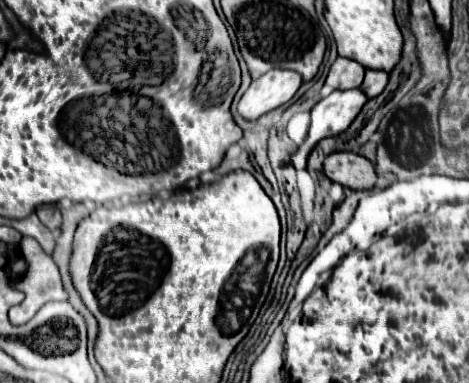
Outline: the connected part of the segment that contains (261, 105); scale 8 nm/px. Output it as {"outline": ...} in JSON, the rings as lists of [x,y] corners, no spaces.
{"outline":[[[270,70],[250,84],[238,104],[238,114],[246,120],[258,120],[260,116],[290,102],[300,86],[300,74],[292,70]]]}

